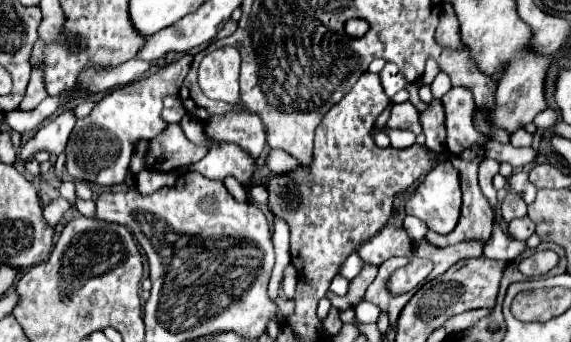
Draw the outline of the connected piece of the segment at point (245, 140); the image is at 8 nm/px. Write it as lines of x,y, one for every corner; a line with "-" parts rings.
233,111
229,115
223,115
219,119
211,119
205,125
205,131
215,137
217,141
227,141
239,145
243,151
247,151
255,161
265,145
265,131
259,123
257,115
251,115
249,111

